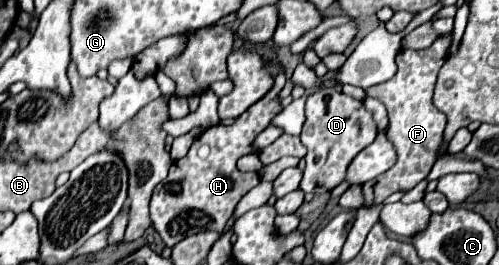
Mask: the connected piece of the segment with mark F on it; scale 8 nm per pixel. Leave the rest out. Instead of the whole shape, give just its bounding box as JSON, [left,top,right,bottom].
[363,34,451,206]

